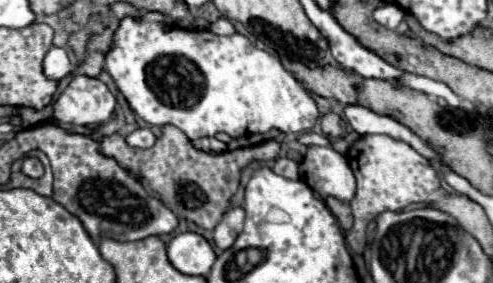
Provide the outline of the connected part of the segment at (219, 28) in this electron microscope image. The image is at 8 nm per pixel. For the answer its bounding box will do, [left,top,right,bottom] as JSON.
[211,18,235,34]

